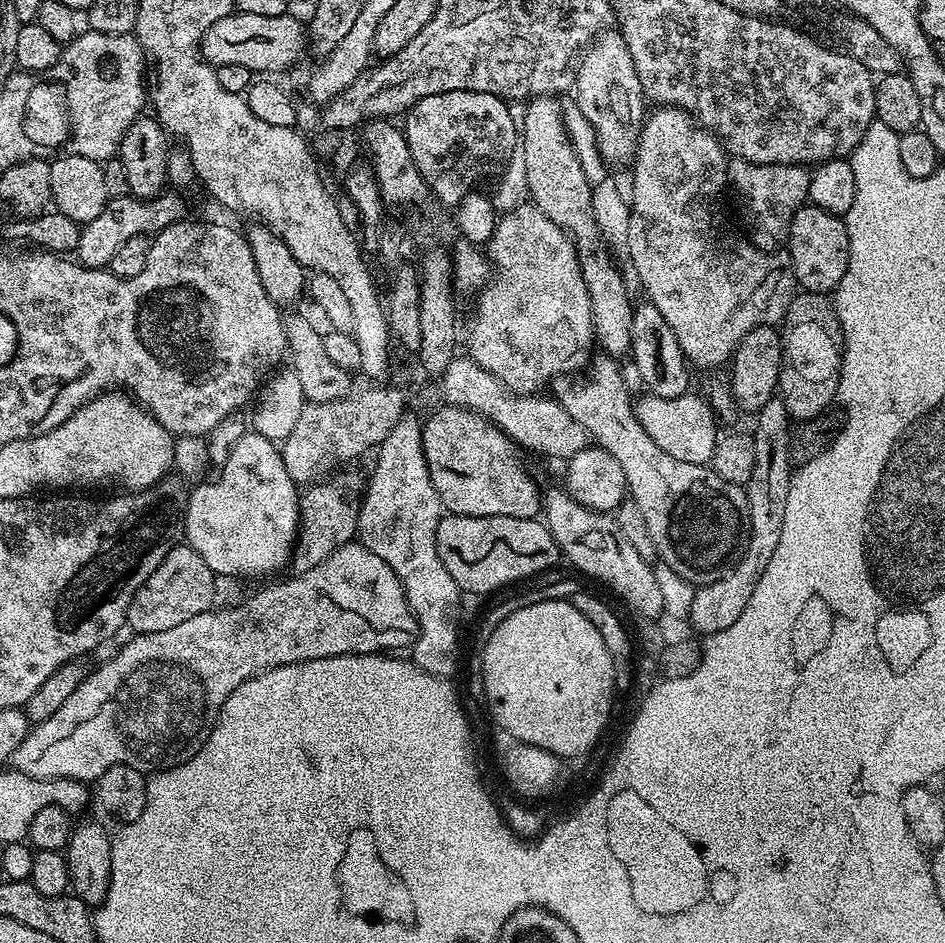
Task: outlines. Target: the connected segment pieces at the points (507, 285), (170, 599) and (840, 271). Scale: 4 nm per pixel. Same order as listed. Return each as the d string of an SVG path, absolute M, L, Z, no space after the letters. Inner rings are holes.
M525 202L512 209L511 212L505 212L497 219L496 229L486 245L486 255L494 269L494 275L488 283L480 289L476 300L476 313L472 316L472 325L468 328L468 352L467 355L474 362L482 365L487 372L494 374L512 392L521 394L536 394L541 390L547 389L557 376L565 374L576 374L587 369L594 355L594 337L592 335L592 315L590 314L590 298L586 290L586 282L580 273L580 263L576 257L576 247L572 245L572 239L567 236L546 214L542 214L535 204Z
M177 543L176 547L162 558L158 570L142 582L142 586L132 595L132 601L128 607L127 627L133 633L157 632L158 630L170 630L170 626L179 626L198 614L209 611L217 603L216 583L218 577L215 572L202 562L200 555L187 543Z
M805 206L797 210L790 222L786 255L792 262L797 285L805 292L835 293L850 262L850 238L847 223L821 208Z

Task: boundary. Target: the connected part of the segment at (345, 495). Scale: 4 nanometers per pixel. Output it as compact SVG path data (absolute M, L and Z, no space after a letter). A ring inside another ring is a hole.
M344 470L303 489L300 497L300 530L296 534L290 561L293 573L299 574L318 566L318 562L330 558L330 554L334 554L334 550L338 550L343 544L353 543L357 535L361 501L357 499L356 491L361 491L362 480L360 484L354 473L342 471Z

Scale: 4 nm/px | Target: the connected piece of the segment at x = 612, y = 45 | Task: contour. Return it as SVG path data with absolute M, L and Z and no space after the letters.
M608 26L597 32L579 57L574 68L575 92L574 101L594 128L604 159L612 166L627 165L635 157L636 143L640 141L640 130L646 119L646 97L634 70L634 58L630 58L630 50L615 27Z

